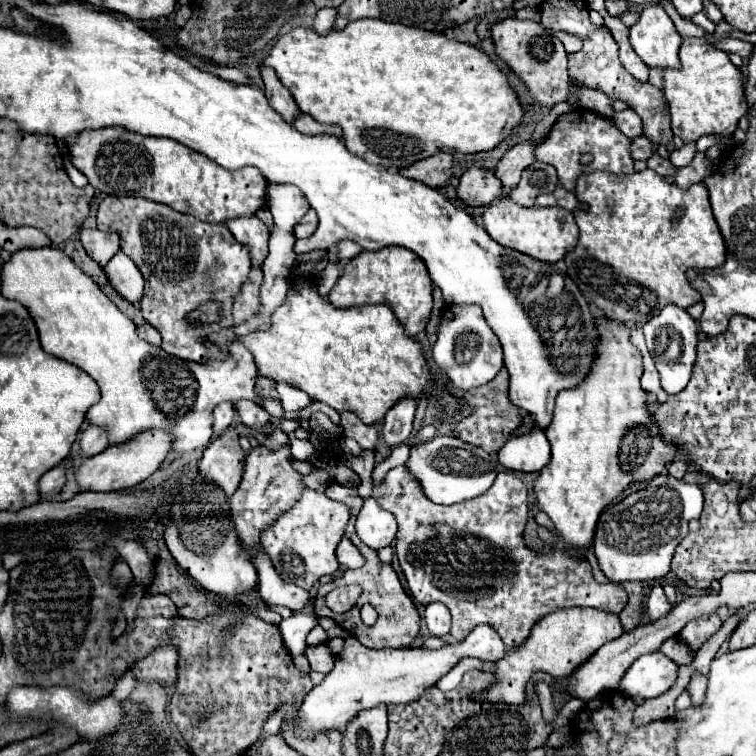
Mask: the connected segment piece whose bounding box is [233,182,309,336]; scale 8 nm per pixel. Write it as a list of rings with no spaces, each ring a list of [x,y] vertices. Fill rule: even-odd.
[[[267,182],[267,206],[273,214],[273,228],[271,228],[271,238],[269,238],[269,254],[263,262],[263,282],[261,282],[261,292],[259,292],[259,300],[261,300],[261,314],[257,318],[245,320],[237,326],[233,326],[237,336],[245,336],[253,330],[267,330],[271,326],[271,314],[277,306],[281,306],[281,302],[285,302],[285,294],[289,290],[289,278],[291,278],[291,266],[297,258],[297,254],[293,252],[293,244],[295,244],[295,236],[293,236],[293,226],[307,214],[309,204],[305,202],[305,196],[301,194],[301,190],[297,190],[297,186],[293,184],[273,184]]]

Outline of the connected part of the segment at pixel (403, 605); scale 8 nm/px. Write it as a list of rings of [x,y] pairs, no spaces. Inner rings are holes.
[[[331,482],[331,486],[327,488],[325,494],[327,494],[327,498],[337,500],[337,502],[343,502],[345,506],[349,506],[351,518],[349,518],[349,524],[347,524],[347,528],[345,528],[345,536],[361,550],[361,554],[363,554],[363,558],[365,558],[365,564],[363,564],[361,568],[357,568],[357,570],[347,570],[347,572],[343,574],[343,578],[337,578],[337,580],[333,580],[333,582],[329,582],[329,584],[323,584],[319,590],[331,592],[331,588],[339,588],[339,586],[345,586],[345,584],[359,584],[359,586],[363,588],[363,592],[361,592],[357,604],[355,604],[349,612],[345,612],[345,614],[335,614],[335,612],[331,612],[331,610],[327,608],[323,598],[315,598],[315,614],[317,614],[317,616],[333,618],[335,622],[339,622],[339,626],[343,626],[345,630],[353,632],[353,634],[359,638],[359,642],[365,644],[365,646],[369,646],[369,648],[405,648],[405,646],[411,646],[411,642],[413,642],[415,636],[419,634],[421,616],[419,616],[419,612],[417,612],[417,608],[415,608],[415,604],[413,604],[413,600],[411,600],[411,598],[407,596],[407,592],[403,590],[403,586],[401,586],[401,582],[399,582],[397,572],[393,570],[393,566],[391,566],[391,564],[383,564],[383,562],[377,558],[377,552],[373,552],[369,546],[365,546],[365,544],[357,538],[357,534],[355,534],[355,518],[357,518],[361,506],[363,506],[363,500],[357,496],[357,490],[355,490],[355,488],[345,488],[345,486],[339,486],[337,482]],[[365,602],[371,604],[378,613],[377,624],[371,626],[371,628],[365,626],[365,624],[361,622],[361,618],[359,618],[359,610],[361,610],[361,606],[363,606]]]

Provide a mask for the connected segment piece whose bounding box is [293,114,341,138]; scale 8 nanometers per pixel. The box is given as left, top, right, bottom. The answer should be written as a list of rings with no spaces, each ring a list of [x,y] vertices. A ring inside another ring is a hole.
[[[299,114],[297,122],[293,122],[293,126],[303,132],[303,134],[333,134],[337,138],[341,138],[341,128],[335,124],[319,124],[315,118]]]

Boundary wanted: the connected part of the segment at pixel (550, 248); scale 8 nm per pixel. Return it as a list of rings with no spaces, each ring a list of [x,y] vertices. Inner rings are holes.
[[[497,198],[491,206],[487,206],[483,214],[483,224],[485,224],[485,230],[491,234],[491,238],[497,240],[501,246],[517,250],[521,254],[527,254],[543,262],[553,262],[553,264],[559,262],[569,250],[573,250],[579,234],[579,228],[569,210],[559,206],[521,208],[509,198]]]

